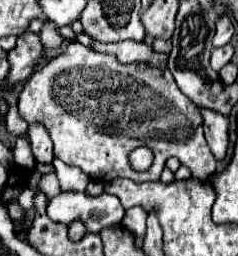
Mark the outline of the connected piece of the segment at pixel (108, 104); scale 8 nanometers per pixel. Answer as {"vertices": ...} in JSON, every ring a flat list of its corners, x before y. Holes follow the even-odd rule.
{"vertices":[[71,41,61,55,49,59,25,81,17,107,21,119,25,119,29,125,41,123,47,129,57,159,79,167,89,177,107,177,101,181,111,181,115,177,127,177,135,183,159,181,169,157,177,157,185,167,189,167,191,177,199,181,205,181,217,169,217,161,203,137,199,107,195,107,193,101,179,91,169,71,147,67,143,63,123,65,113,55,97,53,77,41],[141,145,151,147,155,153,155,161,145,173,137,173,129,167,129,153]]}

